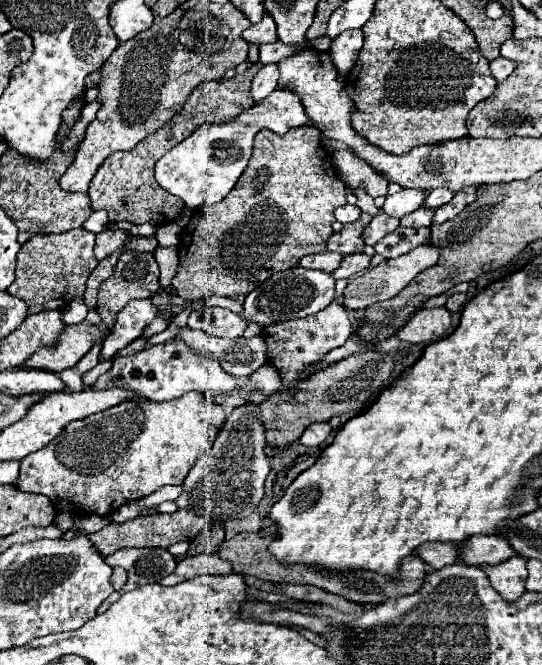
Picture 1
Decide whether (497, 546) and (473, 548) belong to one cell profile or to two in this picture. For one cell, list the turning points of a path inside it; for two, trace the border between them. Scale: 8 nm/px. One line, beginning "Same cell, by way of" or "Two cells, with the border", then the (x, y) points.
Same cell, by way of (486, 541)

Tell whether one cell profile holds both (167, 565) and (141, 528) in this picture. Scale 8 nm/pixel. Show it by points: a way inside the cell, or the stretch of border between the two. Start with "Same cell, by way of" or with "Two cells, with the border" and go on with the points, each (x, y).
Two cells, with the border (104, 557), (108, 556), (109, 554), (115, 553), (117, 550), (130, 547), (161, 547), (168, 550)

